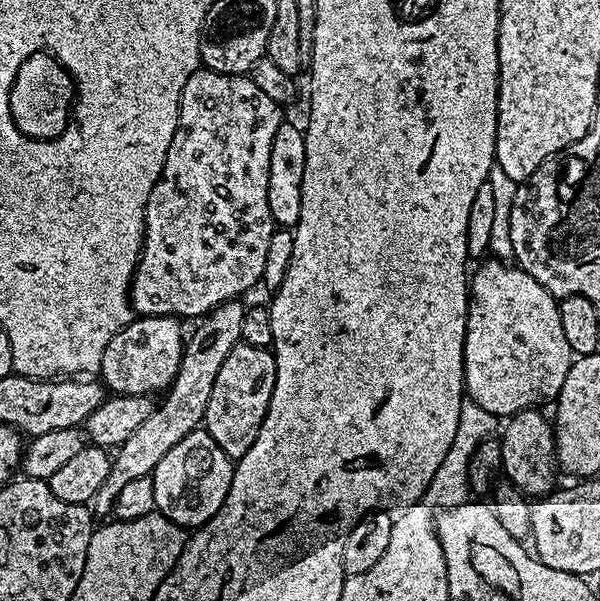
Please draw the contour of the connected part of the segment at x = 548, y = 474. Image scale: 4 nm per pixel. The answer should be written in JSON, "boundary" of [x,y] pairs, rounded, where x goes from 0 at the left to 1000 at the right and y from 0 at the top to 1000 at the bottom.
{"boundary":[[[887,677],[843,696],[832,734],[835,787],[873,827],[903,830],[920,819],[928,789],[925,717],[917,699],[905,696],[903,679]]]}

